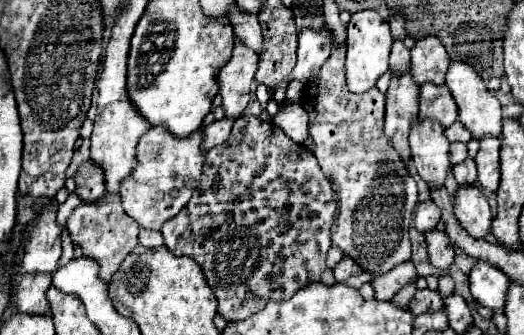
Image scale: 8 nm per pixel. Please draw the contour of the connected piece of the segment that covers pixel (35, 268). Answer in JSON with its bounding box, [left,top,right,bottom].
[22,202,62,274]

